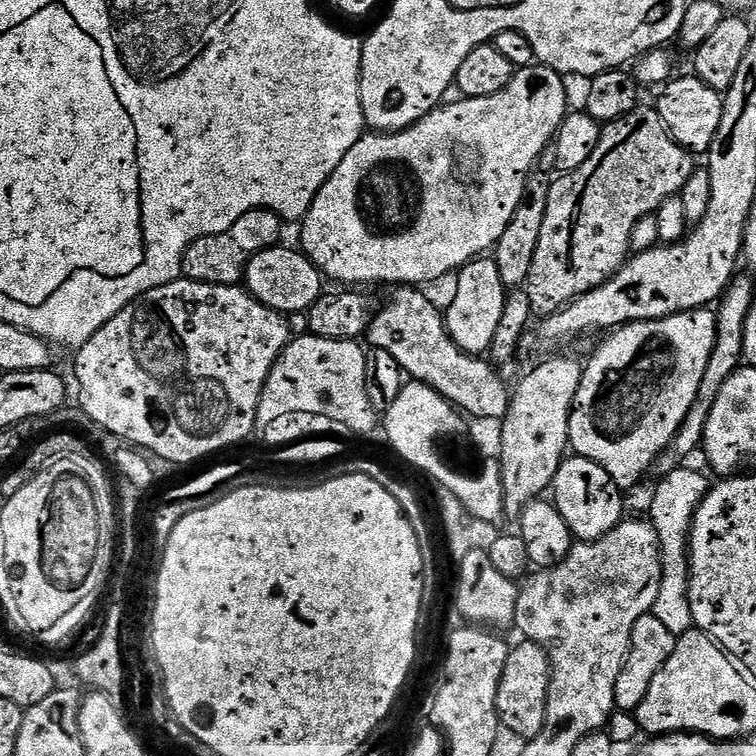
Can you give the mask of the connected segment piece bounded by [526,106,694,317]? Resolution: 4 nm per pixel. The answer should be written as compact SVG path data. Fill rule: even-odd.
M638 106L630 114L603 125L594 154L590 154L578 170L557 175L557 180L553 179L548 189L546 218L542 218L538 250L534 250L526 285L533 313L541 317L551 316L564 305L615 276L616 271L629 259L628 243L634 222L655 214L666 198L680 195L694 170L692 160L693 153L687 152L681 144L675 144L669 136L655 107Z

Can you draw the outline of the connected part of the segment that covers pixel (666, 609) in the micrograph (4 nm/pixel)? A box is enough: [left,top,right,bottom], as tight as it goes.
[647,466,710,638]

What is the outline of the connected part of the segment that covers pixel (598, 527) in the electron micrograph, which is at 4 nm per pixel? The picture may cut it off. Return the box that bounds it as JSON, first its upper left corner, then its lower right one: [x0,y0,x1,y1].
[550,454,625,541]

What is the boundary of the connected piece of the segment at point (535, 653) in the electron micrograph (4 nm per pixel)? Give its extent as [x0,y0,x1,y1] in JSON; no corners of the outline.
[496,640,552,742]

